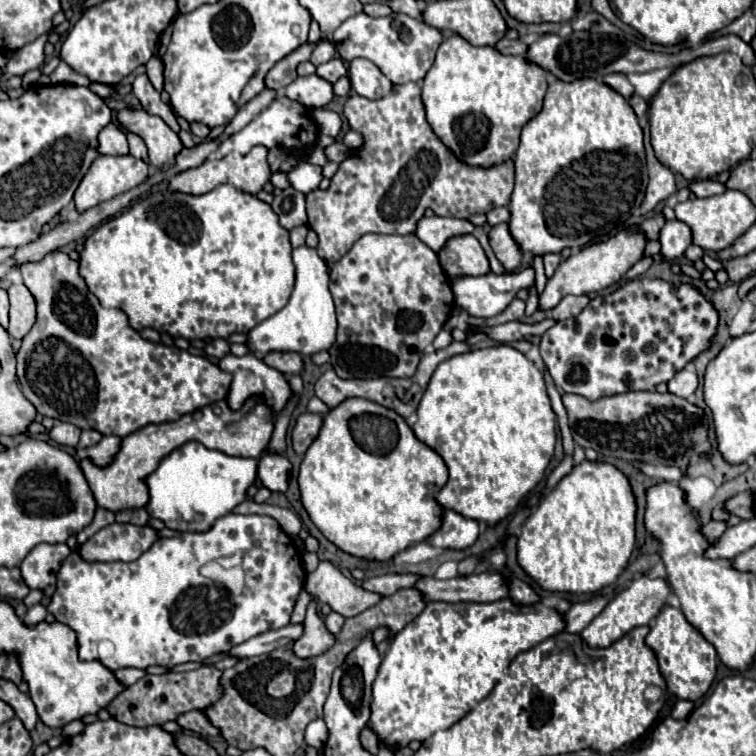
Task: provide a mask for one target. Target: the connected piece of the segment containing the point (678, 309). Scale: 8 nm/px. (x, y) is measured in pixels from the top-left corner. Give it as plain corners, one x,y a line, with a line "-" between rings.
635,278
619,286
615,292
597,296
575,318
557,322
541,336
541,358
549,368
559,392
571,392
599,400
599,396
611,396
615,392
629,390
653,390
657,384
671,380
687,362
691,362
715,336
717,312
707,304
707,298
691,284
671,284
665,280

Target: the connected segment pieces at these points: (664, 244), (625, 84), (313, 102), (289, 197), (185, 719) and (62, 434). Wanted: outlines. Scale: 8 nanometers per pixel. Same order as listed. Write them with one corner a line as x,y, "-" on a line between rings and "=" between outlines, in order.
679,220
665,222
665,226
659,232
659,242
661,242
661,256
665,260
677,260
685,254
687,246
691,244
691,230
687,224
=
607,74
603,76
603,82
613,88
615,92
619,92
623,98
629,98
633,94
633,86
629,84
629,80
623,74
=
311,74
311,76
299,76
297,80
293,80
285,88
285,94
291,100
299,100
303,106
313,110
313,108
323,108
331,102
333,86
327,80
=
285,188
279,196
275,196
271,208
279,216
279,224
285,230
293,230
307,222
305,196
301,192
295,192
293,188
=
195,710
195,712
185,712
185,714
177,716
175,722
177,722
183,730
191,730
191,732
195,732
195,734
201,734
203,738
205,738
205,736
219,736
219,734
215,734
215,728
211,728
211,724
207,724
207,718
205,718
199,710
=
57,422
49,430
49,438
55,440
57,444
63,444
63,446
77,446
79,434
81,434
81,430
73,424
67,424
67,422

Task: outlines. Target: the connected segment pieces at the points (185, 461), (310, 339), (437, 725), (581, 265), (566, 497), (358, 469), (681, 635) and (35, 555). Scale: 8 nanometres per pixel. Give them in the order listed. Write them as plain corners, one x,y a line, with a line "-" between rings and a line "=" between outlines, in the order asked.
185,442
165,456
157,470
145,478
149,488
149,502
145,510
151,518
161,520
167,528
177,532
207,532
213,522
229,514
247,498
247,488
257,478
255,458
227,456
205,448
201,442
=
299,246
293,250
293,264
295,264
295,290
287,306
247,332
247,348
257,356
265,356
267,352
289,352
289,350
299,352
301,356
313,356
319,350
331,348
331,344
335,342
337,318
333,298
329,292
327,264
319,258
317,250
307,246
=
507,598
489,604
427,602
425,610
395,634
371,686
371,716
367,726
371,726
371,730
377,734
377,740
391,752
397,752
411,740
429,740
429,736
435,732
447,730
459,722
469,710
489,696
493,686
505,674
509,662
519,652
525,652
563,630
563,616
553,608
547,608
541,602
531,604
531,608
531,612
525,612
525,606
511,604
=
625,230
625,232
619,232
617,236
609,238
607,242
591,244
591,246
583,248
581,252
569,256
567,260
563,260
559,264
555,274
547,280
547,286
545,286
545,290
539,296
539,310
543,310
543,312
553,310
561,302
561,298
565,298
569,294
575,294
575,296
593,294
593,292
605,290
611,284
619,282
619,278
643,256
645,242
647,240
643,238
641,232
=
581,462
523,524
517,562
541,590
585,594
613,584
635,546
635,498
629,480
605,462
=
347,398
325,414
319,436
311,442
299,466
301,502
321,534
351,556
381,562
411,544
427,540
439,528
441,508
435,504
435,494
445,482
447,466
439,460
439,454
431,452
421,440
415,440
415,434
397,412
365,398
=
669,604
663,606
659,616
655,618
655,624
651,624
645,644
655,652
661,674
667,682
667,690
673,692
677,698
699,700
709,690
717,670
715,648
703,638
703,634
695,626
691,626
685,620
681,608
675,608
=
39,544
21,562
21,576
31,590
41,590
55,584
55,572
59,570
59,560
69,556
67,544

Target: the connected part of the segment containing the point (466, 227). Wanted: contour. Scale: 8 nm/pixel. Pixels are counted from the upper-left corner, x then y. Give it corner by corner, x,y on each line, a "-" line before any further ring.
423,216
415,228
415,236
421,242
425,242
433,252
437,252
443,246
443,240
447,240
447,236
455,236
455,232
473,232
473,224
459,218

